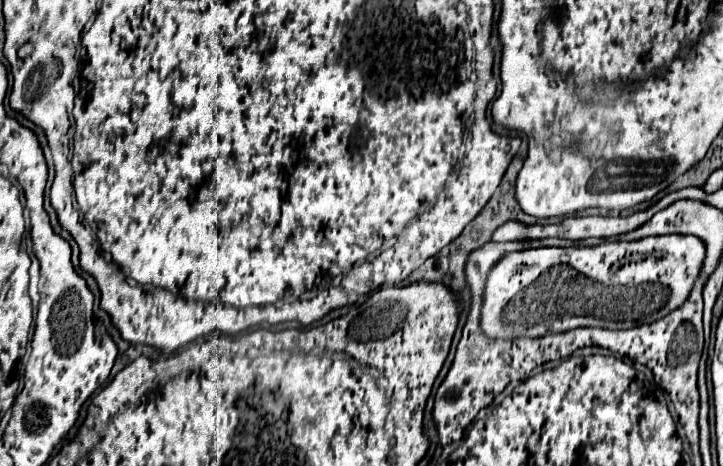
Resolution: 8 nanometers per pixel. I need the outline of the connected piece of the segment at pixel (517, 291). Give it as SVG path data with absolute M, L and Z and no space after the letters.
M683 234L647 236L633 242L605 240L593 248L529 248L509 252L487 274L481 328L487 338L513 340L521 336L539 338L579 326L617 330L655 322L687 300L679 292L683 288L687 292L693 290L705 252L707 246L701 238Z

